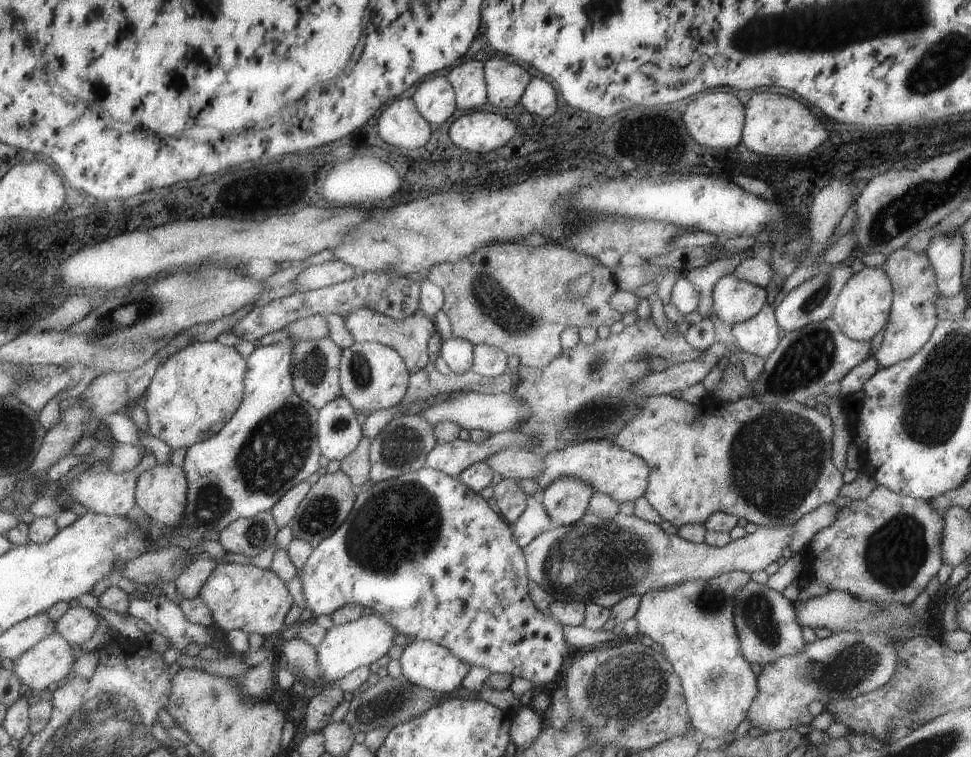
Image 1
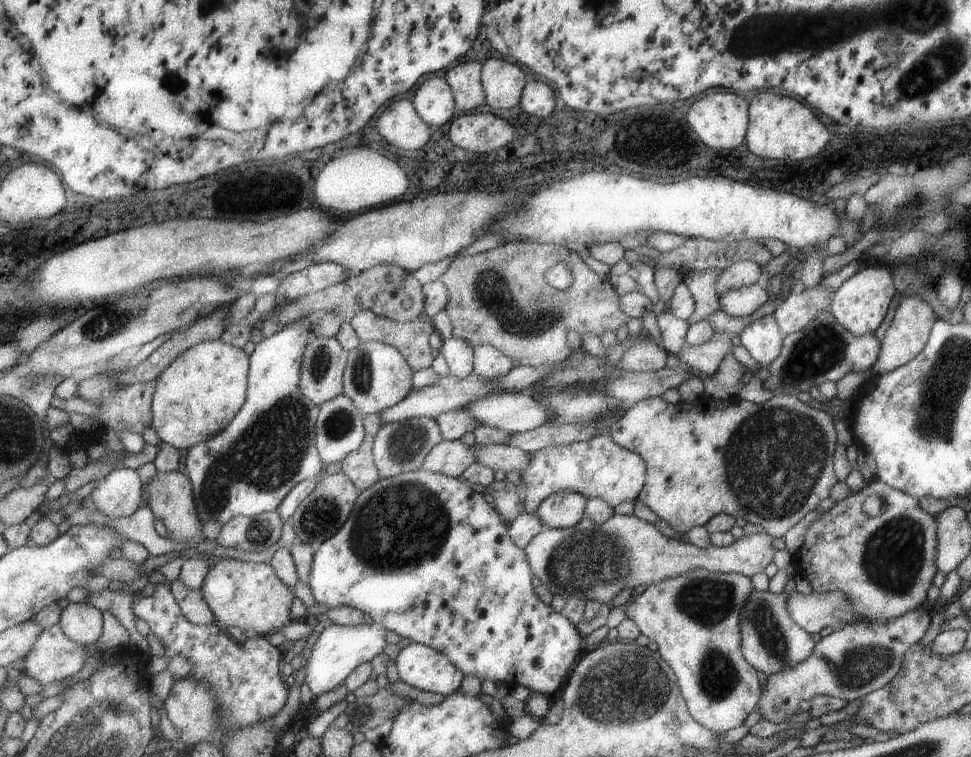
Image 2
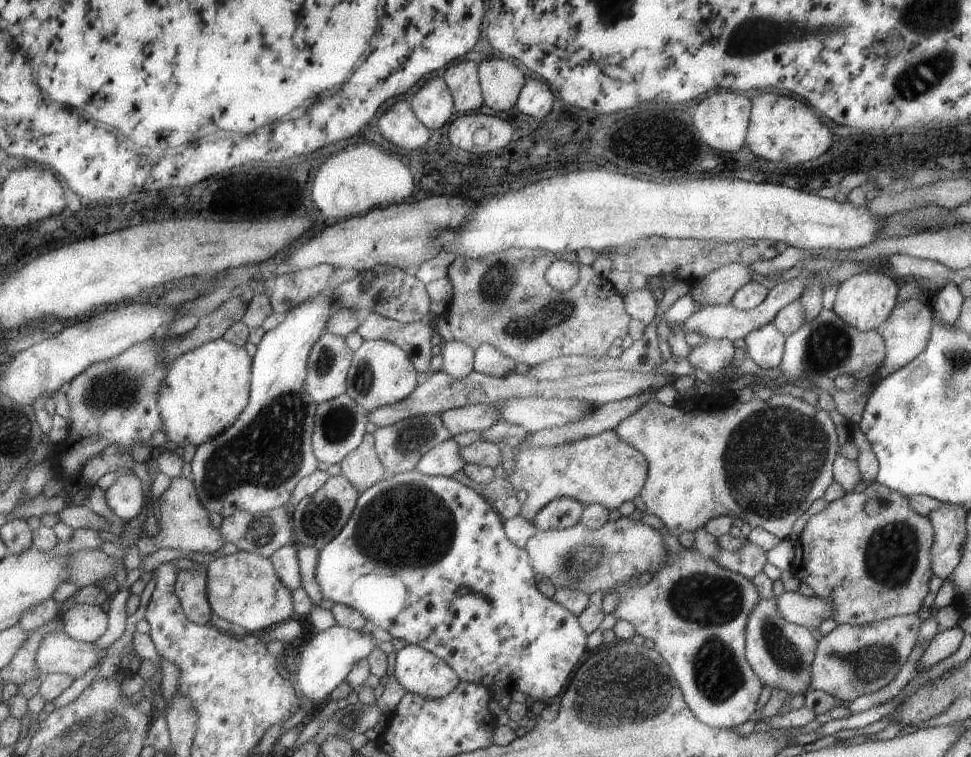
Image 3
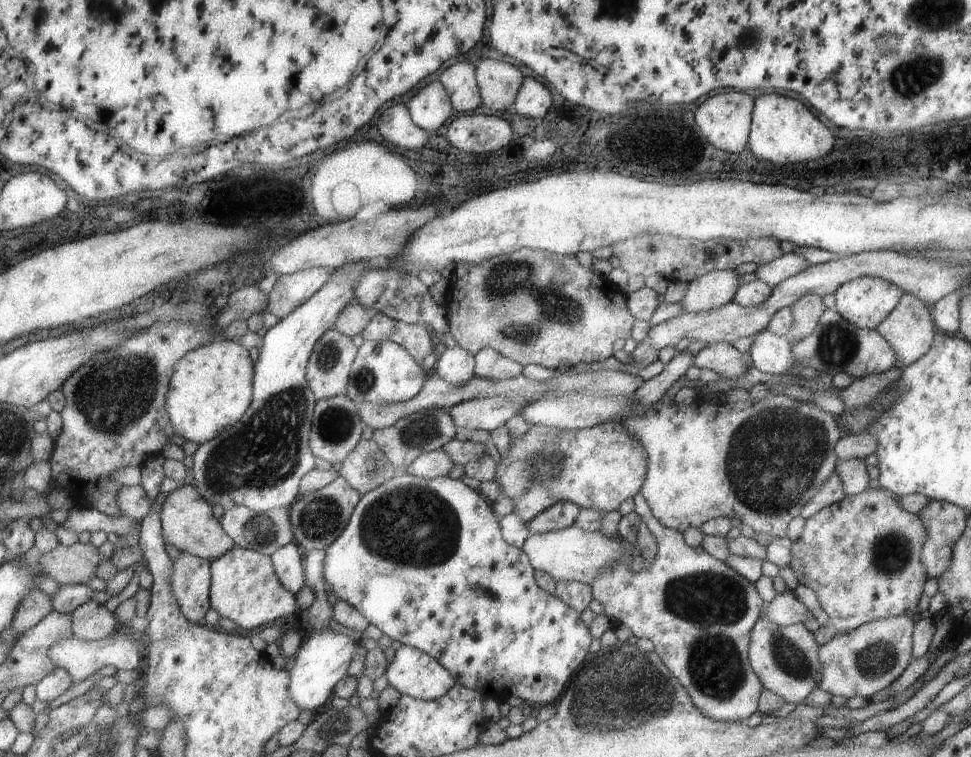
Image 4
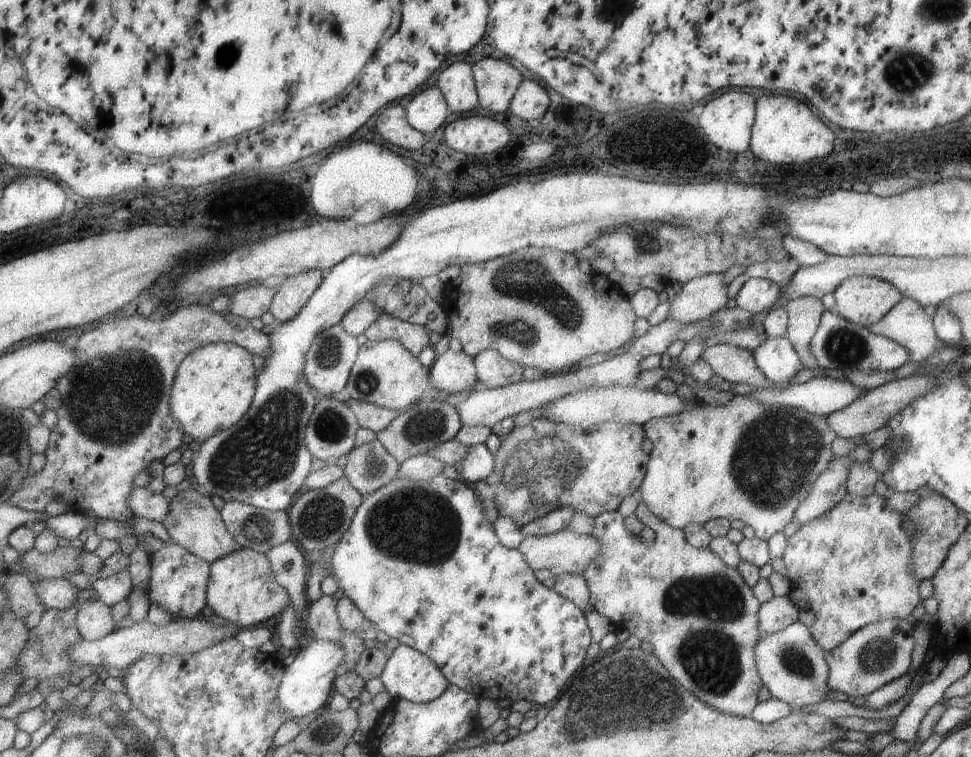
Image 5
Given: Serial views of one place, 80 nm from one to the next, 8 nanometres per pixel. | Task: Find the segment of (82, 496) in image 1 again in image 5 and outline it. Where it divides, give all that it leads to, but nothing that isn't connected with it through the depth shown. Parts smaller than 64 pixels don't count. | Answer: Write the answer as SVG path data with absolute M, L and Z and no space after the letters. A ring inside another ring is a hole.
M137 487L130 496L129 504L135 516L152 521L163 522L170 511L170 500L147 487Z

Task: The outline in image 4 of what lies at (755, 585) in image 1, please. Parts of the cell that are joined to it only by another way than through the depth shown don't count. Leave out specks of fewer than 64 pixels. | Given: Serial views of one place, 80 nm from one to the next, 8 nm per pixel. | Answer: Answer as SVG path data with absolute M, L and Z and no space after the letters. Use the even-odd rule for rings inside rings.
M761 614L755 620L749 632L749 650L747 658L753 673L759 678L761 685L773 692L787 703L797 706L805 700L805 696L817 688L821 674L819 674L819 646L813 634L802 623L775 626Z

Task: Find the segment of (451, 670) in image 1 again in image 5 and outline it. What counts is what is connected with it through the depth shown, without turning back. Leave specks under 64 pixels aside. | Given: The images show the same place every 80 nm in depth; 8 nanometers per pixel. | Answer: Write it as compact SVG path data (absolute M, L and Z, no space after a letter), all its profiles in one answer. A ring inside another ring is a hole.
M401 644L397 650L393 651L380 678L386 691L394 700L405 699L413 703L427 703L438 699L450 686L442 670L429 657L405 644Z

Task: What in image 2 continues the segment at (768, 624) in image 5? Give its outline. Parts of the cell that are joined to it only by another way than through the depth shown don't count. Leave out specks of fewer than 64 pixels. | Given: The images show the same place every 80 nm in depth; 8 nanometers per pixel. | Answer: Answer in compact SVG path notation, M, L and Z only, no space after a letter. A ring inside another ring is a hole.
M837 591L812 592L806 596L785 594L785 606L790 620L809 635L819 633L826 626L835 631L857 622L857 614L851 610L849 600Z

